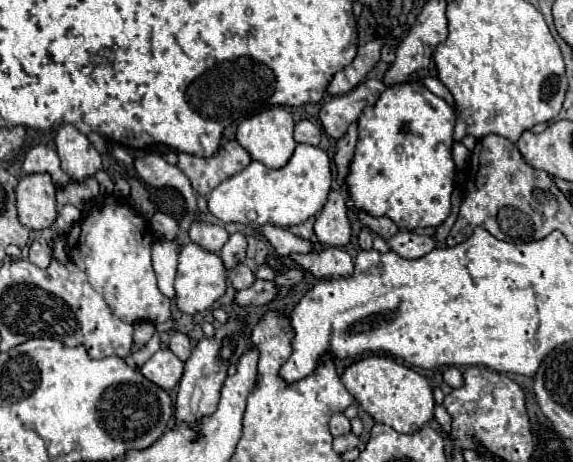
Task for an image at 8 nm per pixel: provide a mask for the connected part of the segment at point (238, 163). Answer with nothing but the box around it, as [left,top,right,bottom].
[178,141,250,197]

